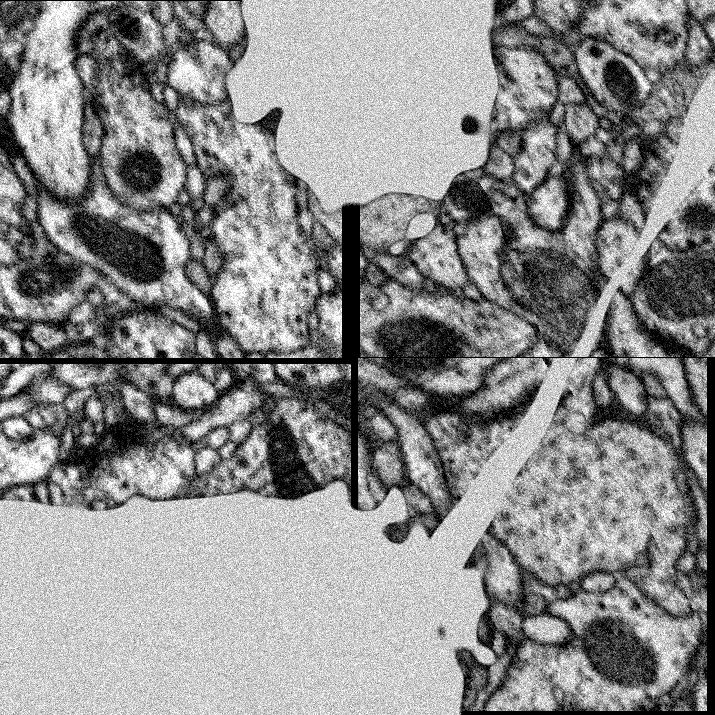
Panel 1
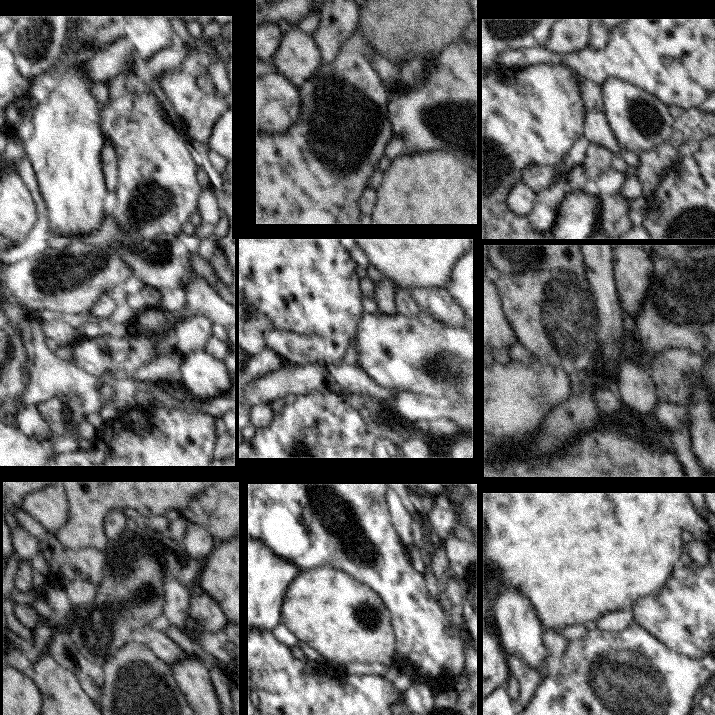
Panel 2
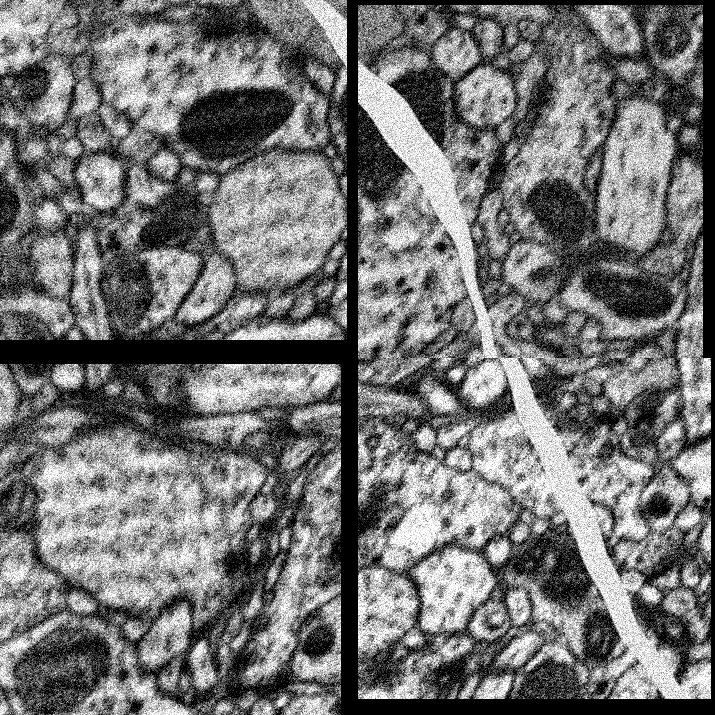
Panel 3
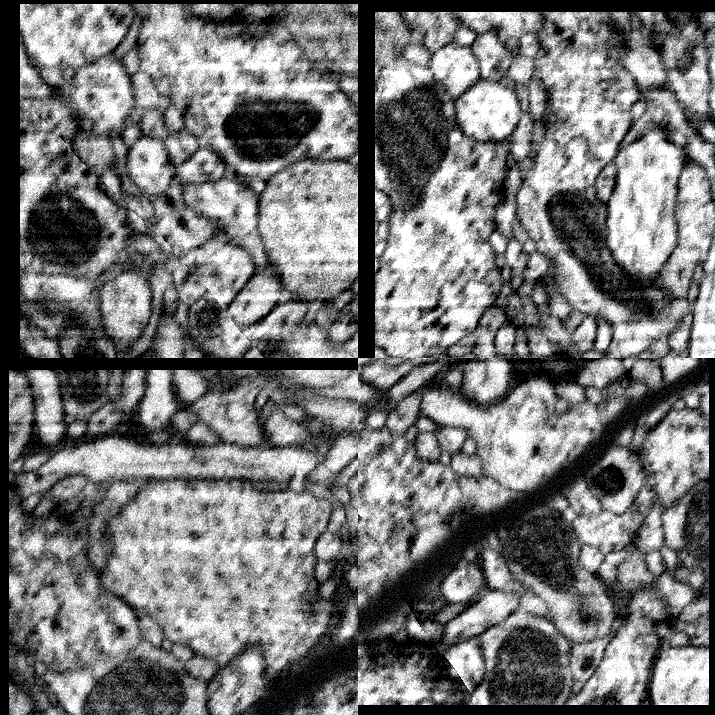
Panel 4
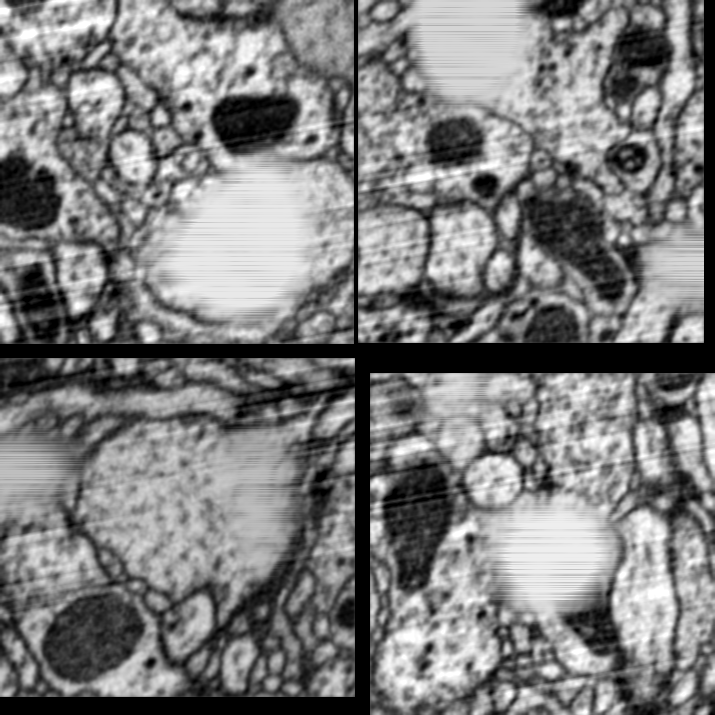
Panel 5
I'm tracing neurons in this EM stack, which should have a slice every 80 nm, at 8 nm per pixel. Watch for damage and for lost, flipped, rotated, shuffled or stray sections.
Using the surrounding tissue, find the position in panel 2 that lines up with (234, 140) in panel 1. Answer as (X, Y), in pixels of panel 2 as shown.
(300, 167)

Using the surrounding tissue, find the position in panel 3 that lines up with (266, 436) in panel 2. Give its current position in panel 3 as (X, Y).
(422, 459)

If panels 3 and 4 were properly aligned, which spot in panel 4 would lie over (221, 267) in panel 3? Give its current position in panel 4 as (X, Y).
(269, 267)

